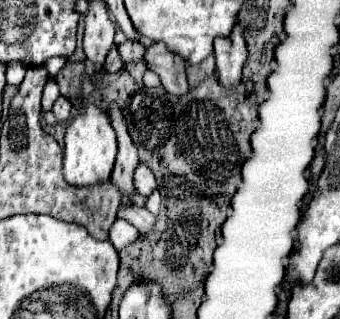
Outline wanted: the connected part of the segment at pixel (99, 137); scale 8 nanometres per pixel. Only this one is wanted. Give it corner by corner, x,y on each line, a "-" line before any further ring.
86,106
82,108
66,128
66,138
64,138
64,160
62,160
62,176
68,184
88,188
102,184
110,180
112,170
114,170
114,160
118,154
118,142
116,142
116,132
110,124
110,116
96,108
96,106

